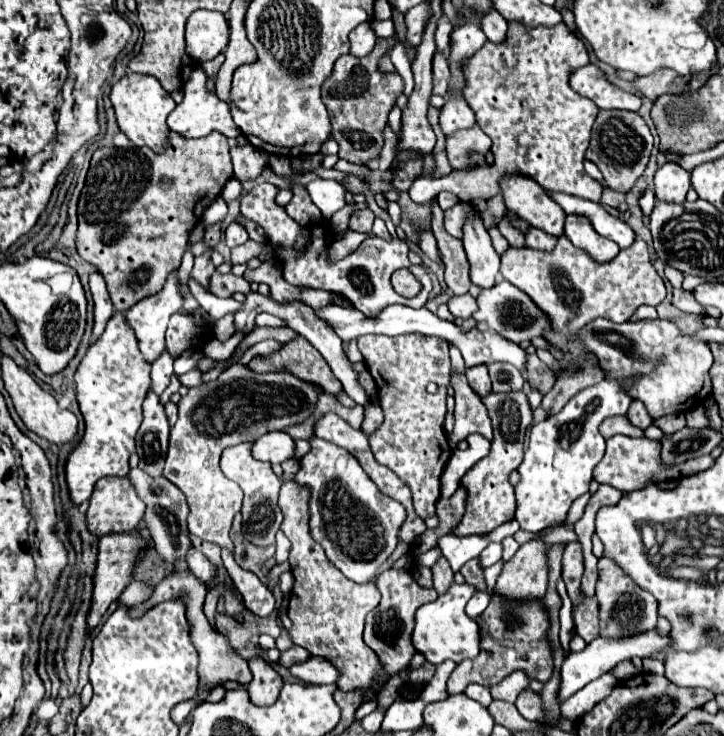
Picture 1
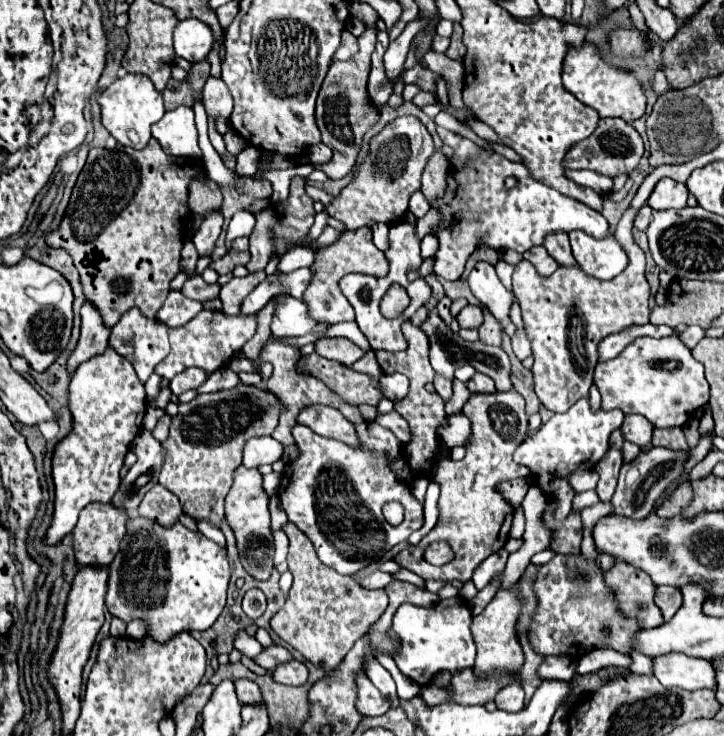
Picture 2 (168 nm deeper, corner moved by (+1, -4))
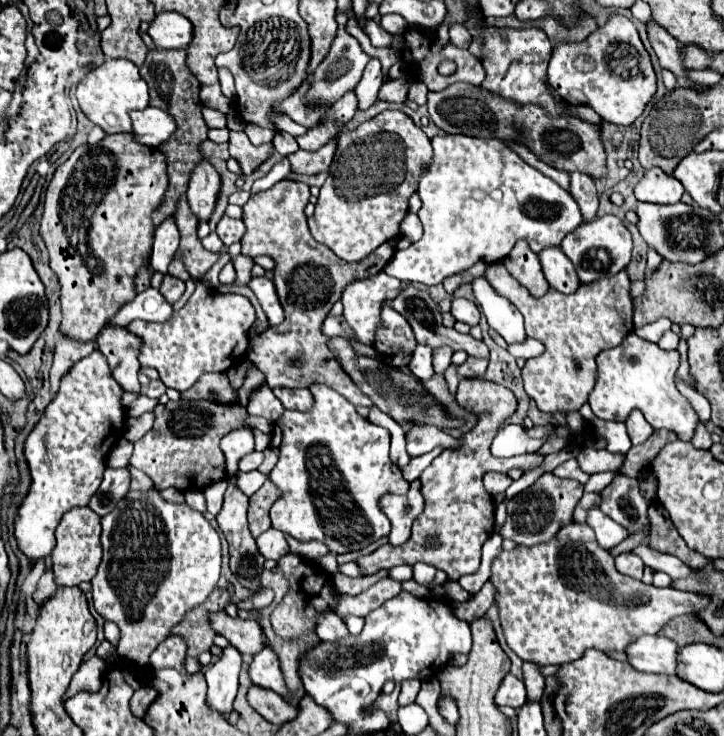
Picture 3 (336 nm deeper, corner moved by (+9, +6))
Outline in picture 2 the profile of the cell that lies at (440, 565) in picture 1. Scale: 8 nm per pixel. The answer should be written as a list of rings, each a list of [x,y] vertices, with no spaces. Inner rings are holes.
[[[515,390],[511,392],[493,392],[493,394],[471,394],[467,404],[463,406],[463,414],[471,420],[473,436],[469,440],[467,454],[461,462],[455,462],[451,458],[441,458],[437,462],[437,468],[433,470],[433,480],[441,486],[439,496],[439,520],[441,524],[433,528],[417,546],[407,546],[401,550],[395,560],[419,574],[425,580],[459,580],[467,582],[473,574],[473,570],[497,548],[503,548],[513,520],[513,506],[503,498],[503,494],[497,490],[497,484],[515,480],[519,476],[529,476],[531,472],[513,462],[513,452],[517,446],[525,440],[527,432],[527,414],[525,414],[525,402],[523,396]],[[445,540],[449,542],[455,558],[451,560],[455,568],[449,568],[449,562],[443,566],[429,564],[423,554],[425,548],[431,542]]]

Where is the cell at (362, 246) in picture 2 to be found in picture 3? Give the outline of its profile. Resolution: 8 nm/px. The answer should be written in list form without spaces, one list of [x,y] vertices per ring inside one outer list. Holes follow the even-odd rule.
[[[281,180],[269,190],[253,194],[243,206],[243,222],[247,226],[247,232],[241,240],[243,254],[265,254],[273,258],[273,284],[285,310],[285,320],[279,326],[269,326],[263,334],[251,340],[247,356],[265,374],[269,388],[309,388],[311,384],[319,382],[339,392],[353,406],[371,408],[373,402],[365,394],[361,394],[355,382],[345,374],[345,370],[341,370],[337,356],[329,348],[331,338],[321,332],[321,326],[333,304],[341,298],[345,286],[349,286],[349,282],[379,274],[393,256],[393,248],[389,244],[381,244],[361,262],[345,262],[337,258],[325,244],[319,244],[311,236],[307,218],[303,214],[307,202],[307,184]],[[291,356],[299,356],[301,364],[291,364]]]

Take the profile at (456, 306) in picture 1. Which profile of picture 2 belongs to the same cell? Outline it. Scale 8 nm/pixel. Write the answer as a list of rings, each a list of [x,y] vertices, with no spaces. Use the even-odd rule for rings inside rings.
[[[465,306],[459,314],[457,314],[457,322],[461,328],[479,328],[483,322],[483,314],[479,306]]]

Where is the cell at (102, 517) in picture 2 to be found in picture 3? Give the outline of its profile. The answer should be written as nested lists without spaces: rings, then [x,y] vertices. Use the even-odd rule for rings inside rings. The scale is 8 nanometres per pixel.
[[[87,506],[73,508],[61,518],[55,530],[55,536],[57,536],[57,548],[51,554],[55,584],[57,586],[79,586],[81,582],[91,580],[101,562],[101,542],[99,542],[101,518]]]

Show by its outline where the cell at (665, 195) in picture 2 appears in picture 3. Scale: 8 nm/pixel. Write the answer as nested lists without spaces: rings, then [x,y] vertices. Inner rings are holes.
[[[661,168],[647,170],[635,186],[635,198],[639,202],[653,204],[677,204],[683,192],[685,192],[683,184],[675,176],[665,174]]]

